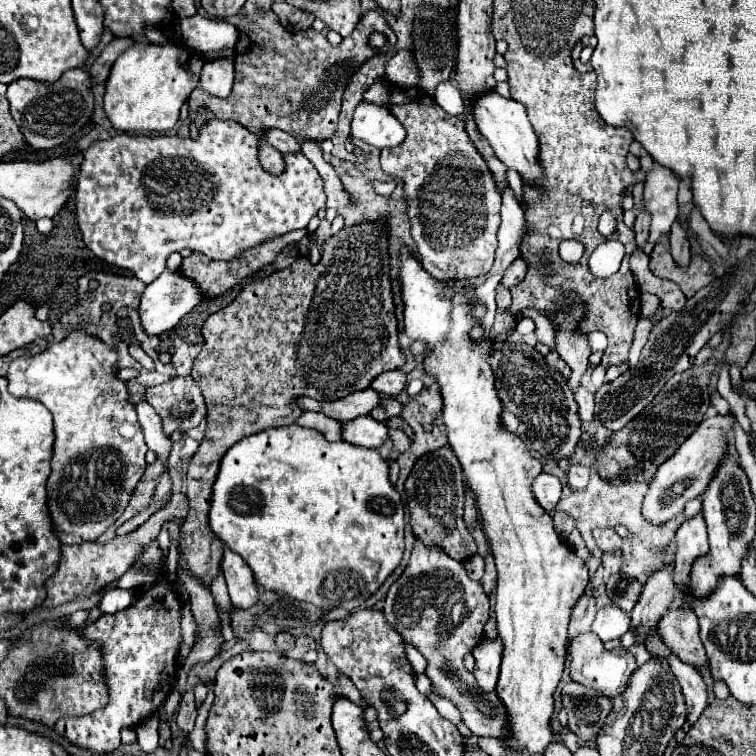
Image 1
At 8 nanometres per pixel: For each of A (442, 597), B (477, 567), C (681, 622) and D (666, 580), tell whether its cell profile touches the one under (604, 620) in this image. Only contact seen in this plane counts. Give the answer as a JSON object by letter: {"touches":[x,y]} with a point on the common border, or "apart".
{"A":"apart","B":"apart","C":"apart","D":{"touches":[629,622]}}

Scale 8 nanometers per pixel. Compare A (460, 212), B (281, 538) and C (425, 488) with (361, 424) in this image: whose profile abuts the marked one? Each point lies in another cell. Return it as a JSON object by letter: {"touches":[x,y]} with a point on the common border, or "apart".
{"A":"apart","B":{"touches":[358,445]},"C":"apart"}

